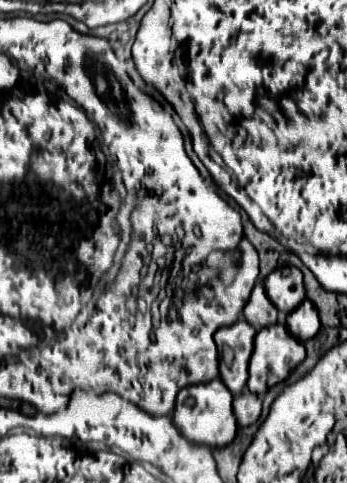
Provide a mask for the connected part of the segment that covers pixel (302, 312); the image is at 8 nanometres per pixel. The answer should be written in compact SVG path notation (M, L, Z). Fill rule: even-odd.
M304 300L296 310L292 310L286 316L286 328L296 340L304 342L316 336L320 330L320 320L318 320L318 310L310 300Z

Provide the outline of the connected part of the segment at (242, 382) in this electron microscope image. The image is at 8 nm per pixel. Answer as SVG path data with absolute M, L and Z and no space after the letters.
M246 320L224 326L214 334L220 354L220 378L234 396L244 390L248 380L248 360L254 348L254 336L256 330Z

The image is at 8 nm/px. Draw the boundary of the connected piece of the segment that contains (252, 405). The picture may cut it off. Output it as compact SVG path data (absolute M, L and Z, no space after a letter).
M244 390L240 396L234 398L234 416L240 426L250 426L260 418L262 400L260 396Z

